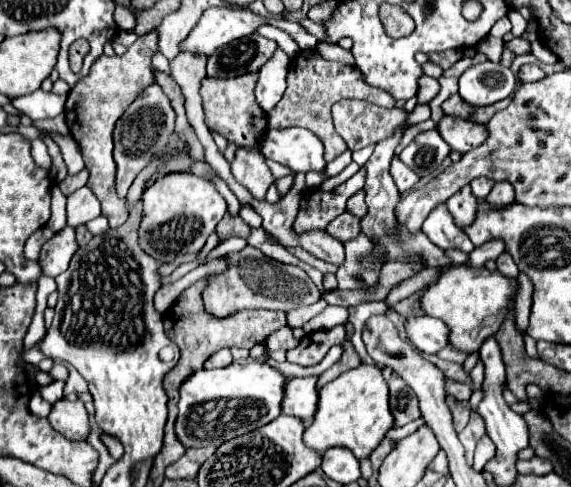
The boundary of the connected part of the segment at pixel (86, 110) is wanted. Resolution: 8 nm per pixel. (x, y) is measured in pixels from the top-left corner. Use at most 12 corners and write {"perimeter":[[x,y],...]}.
{"perimeter":[[157,29],[125,55],[101,55],[67,97],[87,187],[111,227],[115,193],[113,127],[155,83]]}

